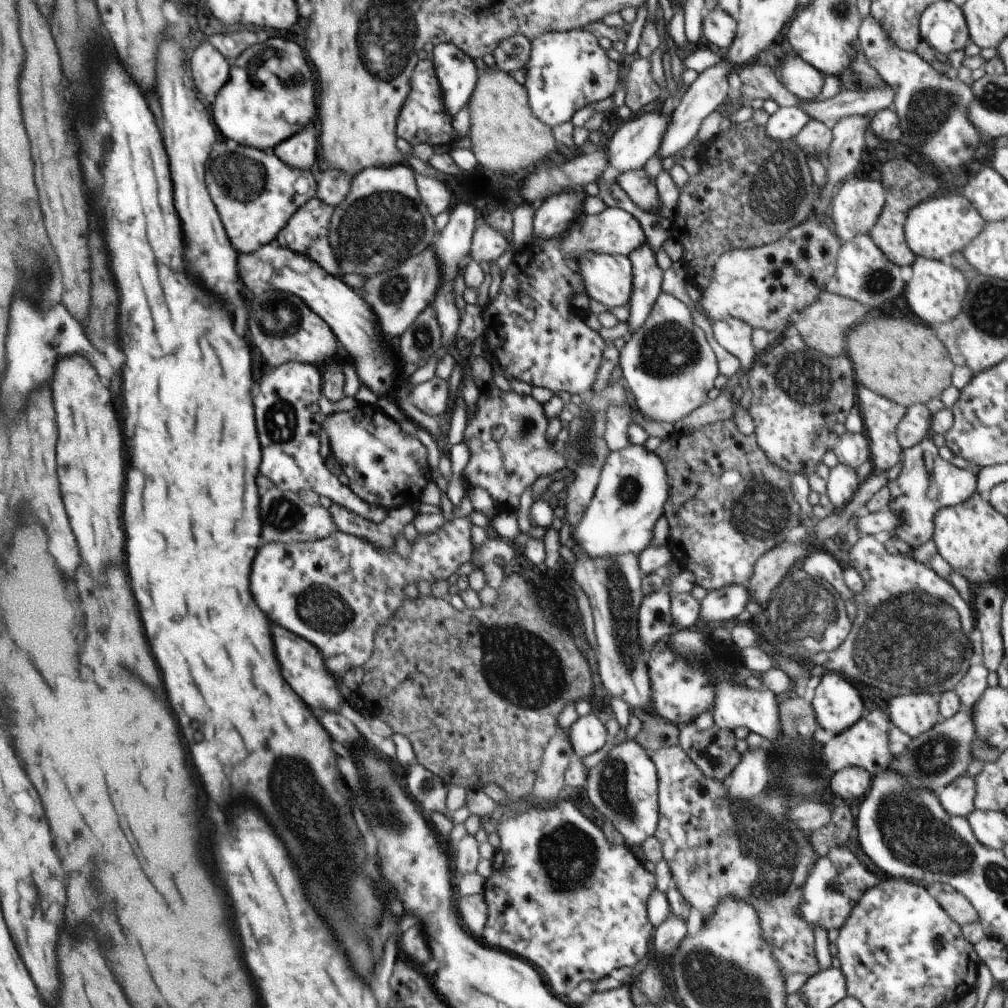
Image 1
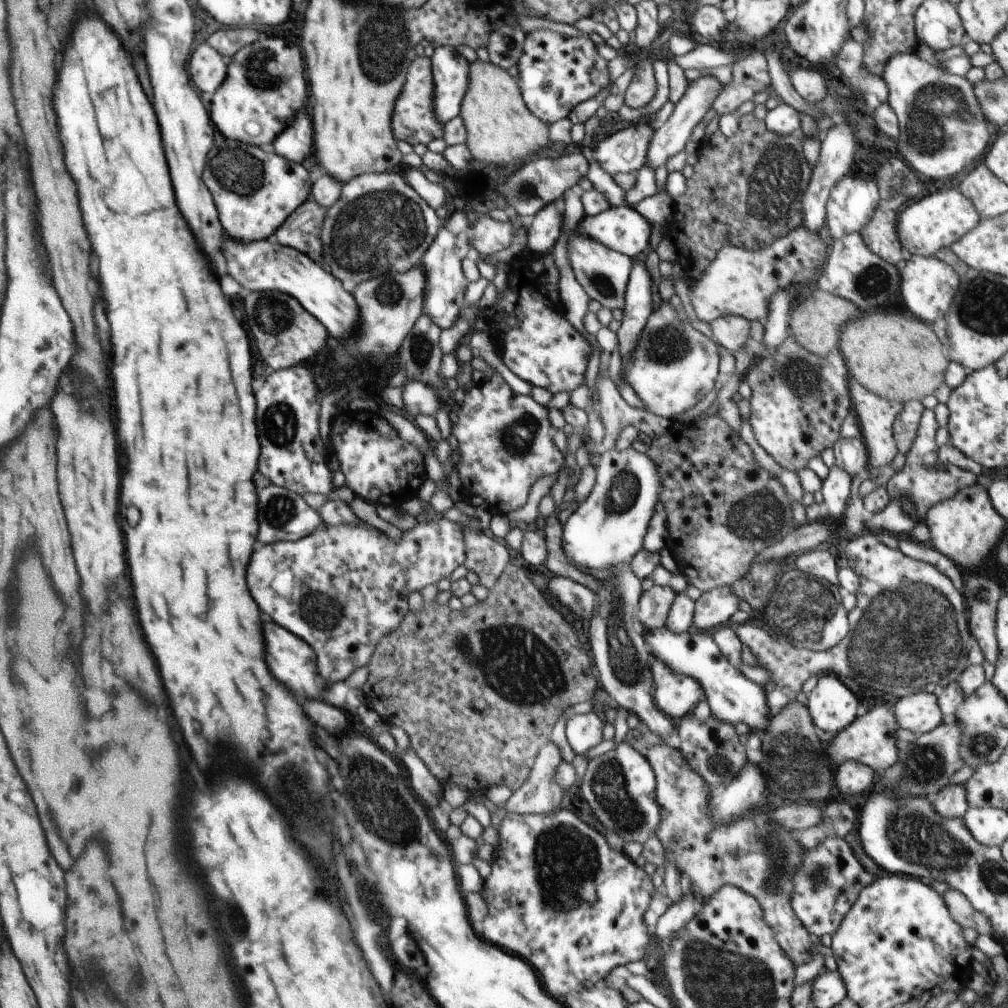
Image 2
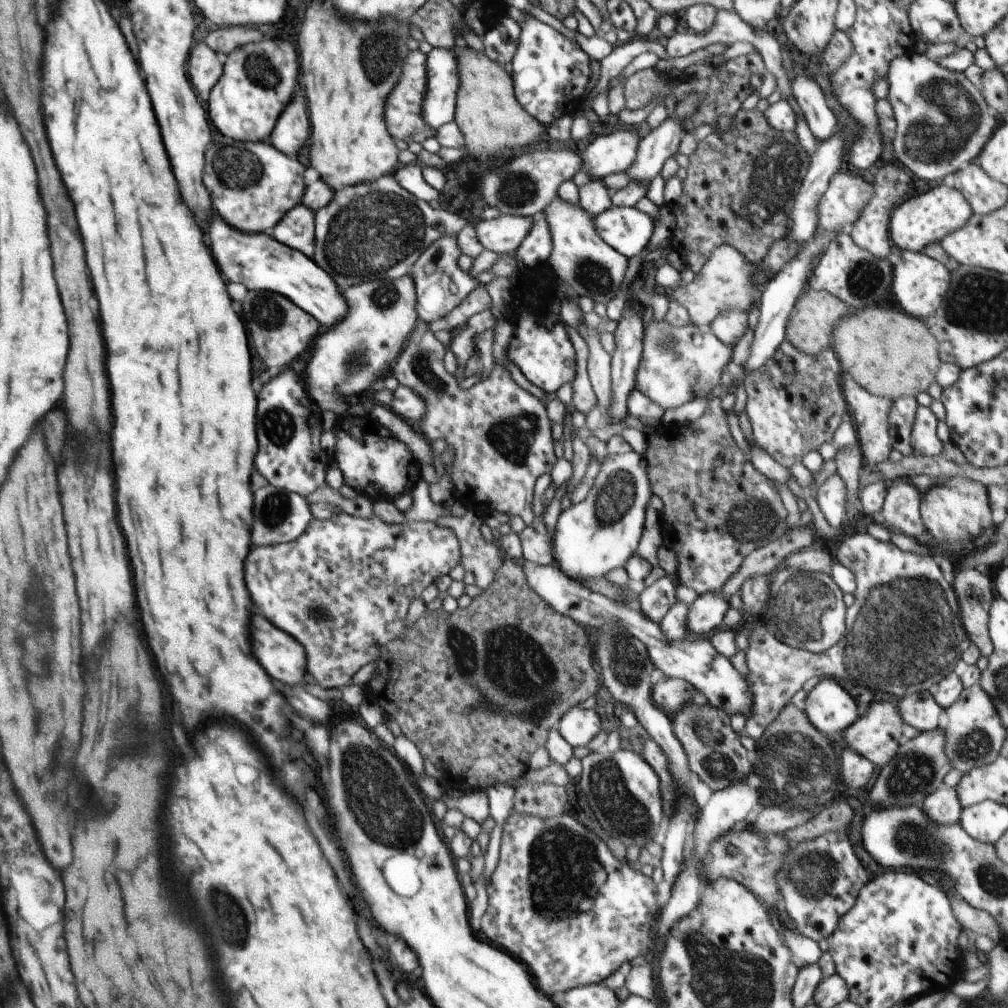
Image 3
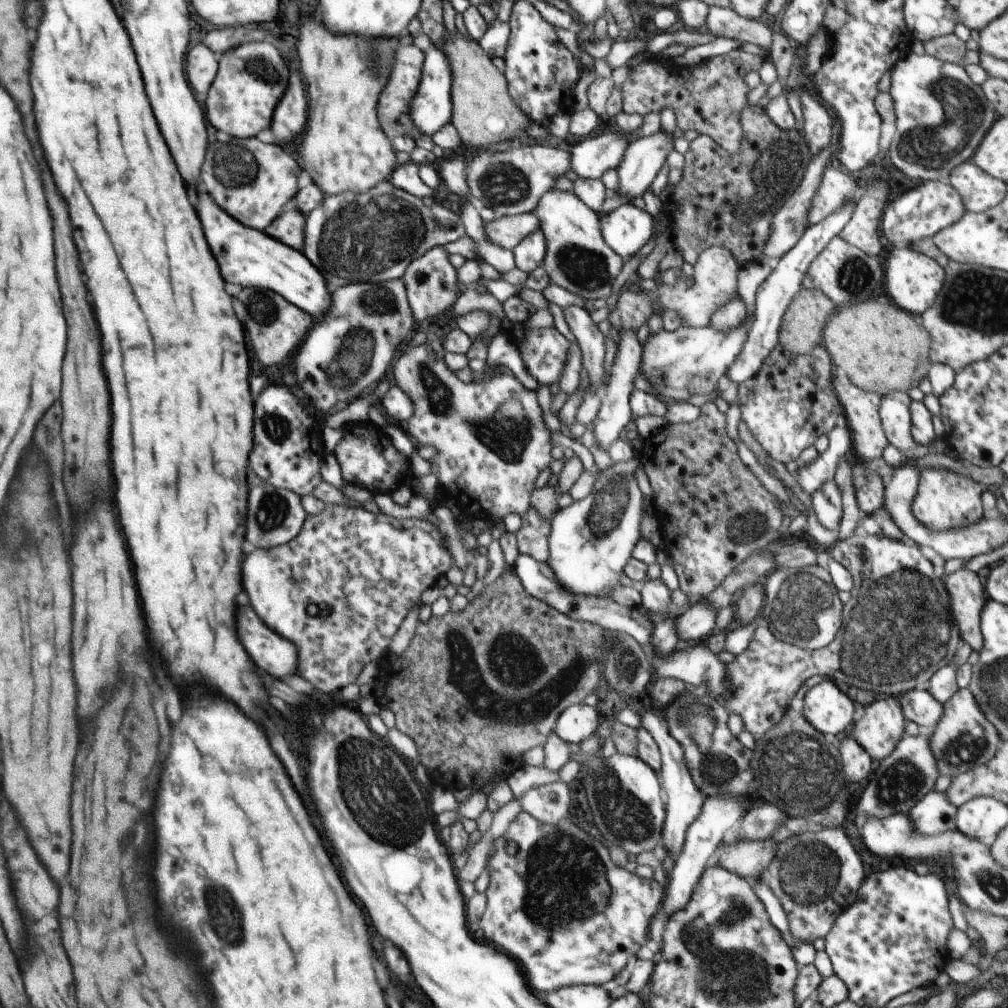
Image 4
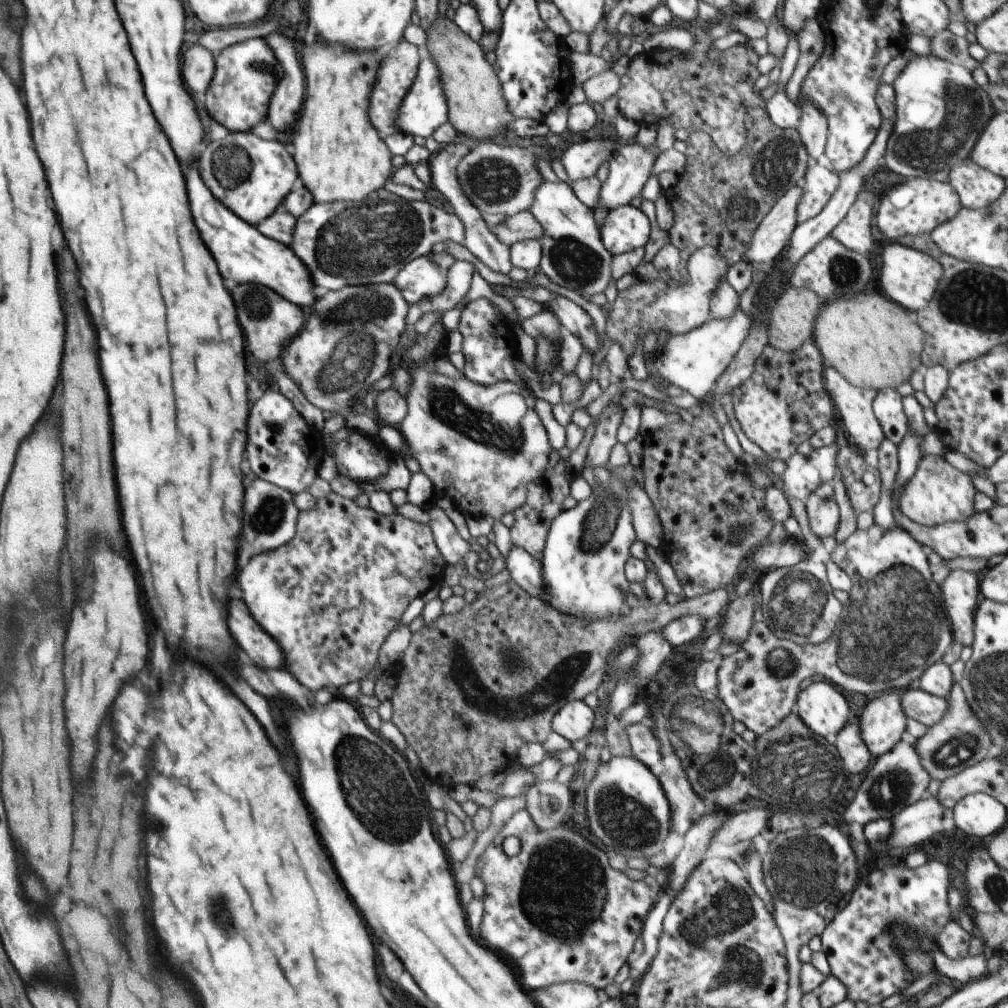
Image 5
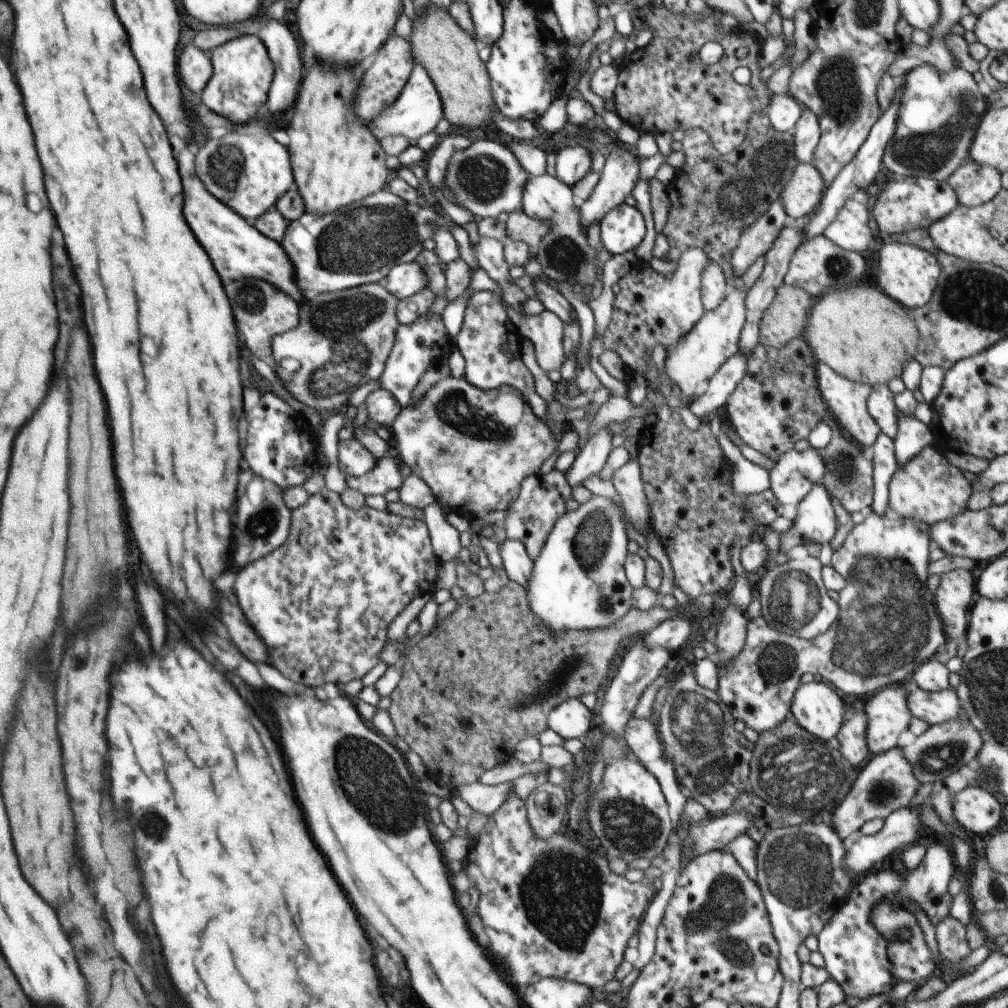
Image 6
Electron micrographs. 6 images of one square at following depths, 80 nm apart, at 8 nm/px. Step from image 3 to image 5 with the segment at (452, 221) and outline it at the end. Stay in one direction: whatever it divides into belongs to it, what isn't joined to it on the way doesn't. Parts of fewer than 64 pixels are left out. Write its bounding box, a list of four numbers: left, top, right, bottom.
[290,186,465,298]

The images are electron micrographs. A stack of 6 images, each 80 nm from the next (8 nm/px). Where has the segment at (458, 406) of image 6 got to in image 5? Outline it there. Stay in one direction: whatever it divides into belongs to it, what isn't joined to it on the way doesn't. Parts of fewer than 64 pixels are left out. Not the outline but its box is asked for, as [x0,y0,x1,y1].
[397,354,553,561]

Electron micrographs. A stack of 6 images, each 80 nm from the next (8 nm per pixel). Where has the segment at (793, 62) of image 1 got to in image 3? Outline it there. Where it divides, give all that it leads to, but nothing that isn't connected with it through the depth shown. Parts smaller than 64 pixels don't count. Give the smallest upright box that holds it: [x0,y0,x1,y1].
[791,71,839,144]

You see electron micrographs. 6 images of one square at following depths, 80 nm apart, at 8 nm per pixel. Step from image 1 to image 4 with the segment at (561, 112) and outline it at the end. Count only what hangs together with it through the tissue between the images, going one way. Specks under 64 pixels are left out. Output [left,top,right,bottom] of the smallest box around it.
[504,1,581,127]

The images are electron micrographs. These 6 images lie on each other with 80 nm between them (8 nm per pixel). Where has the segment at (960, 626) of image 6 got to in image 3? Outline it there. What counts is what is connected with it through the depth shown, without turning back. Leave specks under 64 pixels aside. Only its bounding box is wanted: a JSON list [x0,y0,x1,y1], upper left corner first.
[952,569,996,657]

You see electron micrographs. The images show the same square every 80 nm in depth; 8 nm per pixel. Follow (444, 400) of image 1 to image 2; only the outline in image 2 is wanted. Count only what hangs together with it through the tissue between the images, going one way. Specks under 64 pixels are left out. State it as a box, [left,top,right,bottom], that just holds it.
[403,381,441,417]

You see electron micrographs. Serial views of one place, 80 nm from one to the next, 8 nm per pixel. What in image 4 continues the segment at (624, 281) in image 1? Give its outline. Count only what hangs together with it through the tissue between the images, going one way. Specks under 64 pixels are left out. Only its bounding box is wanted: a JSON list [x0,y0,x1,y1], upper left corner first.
[534,189,625,300]

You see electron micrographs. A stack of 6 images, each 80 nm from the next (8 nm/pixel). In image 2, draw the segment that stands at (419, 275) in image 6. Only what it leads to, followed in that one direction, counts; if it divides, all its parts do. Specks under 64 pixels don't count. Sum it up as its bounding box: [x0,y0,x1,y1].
[422,210,473,330]

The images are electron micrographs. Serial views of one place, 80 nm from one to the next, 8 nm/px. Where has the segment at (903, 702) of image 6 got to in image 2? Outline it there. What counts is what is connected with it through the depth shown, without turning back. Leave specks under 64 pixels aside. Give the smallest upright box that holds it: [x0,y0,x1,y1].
[825,705,899,777]

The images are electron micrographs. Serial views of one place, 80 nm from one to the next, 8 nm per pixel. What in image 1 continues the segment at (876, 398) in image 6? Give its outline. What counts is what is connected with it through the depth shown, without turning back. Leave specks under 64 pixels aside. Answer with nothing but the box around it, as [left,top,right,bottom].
[897,404,933,449]

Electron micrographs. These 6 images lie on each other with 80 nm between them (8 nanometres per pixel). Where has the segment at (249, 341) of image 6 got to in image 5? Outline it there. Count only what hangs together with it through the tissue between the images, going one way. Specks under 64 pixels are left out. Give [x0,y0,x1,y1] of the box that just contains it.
[232,283,308,362]

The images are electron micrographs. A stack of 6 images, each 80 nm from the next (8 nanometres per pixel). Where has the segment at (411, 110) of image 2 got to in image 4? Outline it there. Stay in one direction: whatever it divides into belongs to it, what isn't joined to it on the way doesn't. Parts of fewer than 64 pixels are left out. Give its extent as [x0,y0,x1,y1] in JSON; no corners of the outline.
[377,45,424,139]

